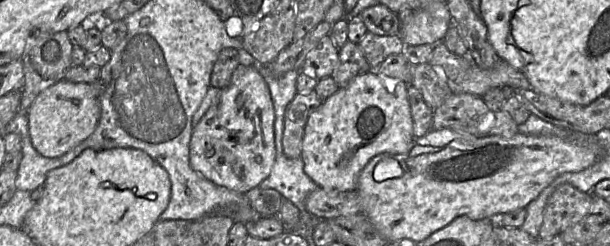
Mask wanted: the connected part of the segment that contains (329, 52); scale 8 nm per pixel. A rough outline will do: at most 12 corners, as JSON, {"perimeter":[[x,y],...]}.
{"perimeter":[[331,36],[307,55],[302,70],[318,80],[332,76],[339,50]]}

